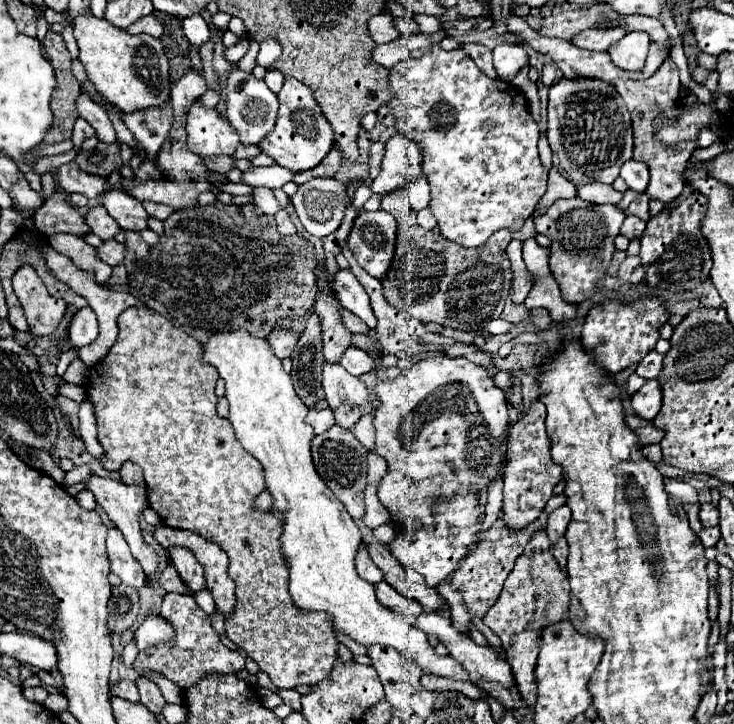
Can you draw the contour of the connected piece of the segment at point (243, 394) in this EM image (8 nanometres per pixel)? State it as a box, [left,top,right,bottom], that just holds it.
[201,329,467,679]

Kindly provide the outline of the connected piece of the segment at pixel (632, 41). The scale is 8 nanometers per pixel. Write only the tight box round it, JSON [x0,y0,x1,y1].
[607,31,649,71]

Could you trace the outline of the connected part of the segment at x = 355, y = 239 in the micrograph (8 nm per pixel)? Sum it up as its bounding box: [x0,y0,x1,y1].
[347,211,397,279]

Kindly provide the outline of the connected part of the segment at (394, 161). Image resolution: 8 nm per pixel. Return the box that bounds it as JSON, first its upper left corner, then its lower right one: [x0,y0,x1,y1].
[371,133,423,193]

